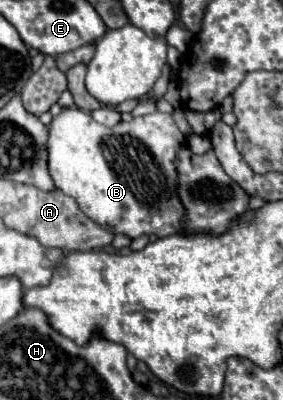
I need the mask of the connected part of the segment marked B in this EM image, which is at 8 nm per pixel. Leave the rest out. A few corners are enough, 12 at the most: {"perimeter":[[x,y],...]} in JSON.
{"perimeter":[[153,112],[49,126],[49,172],[95,224],[181,232],[185,134]]}

